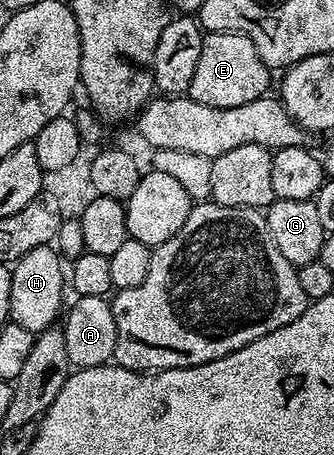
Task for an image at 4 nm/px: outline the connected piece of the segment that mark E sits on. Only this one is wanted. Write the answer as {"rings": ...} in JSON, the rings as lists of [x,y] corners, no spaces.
{"rings":[[[213,31],[204,34],[201,57],[197,57],[189,98],[201,101],[201,105],[213,105],[221,109],[246,105],[248,101],[257,101],[268,94],[271,75],[272,68],[259,56],[249,37],[237,31]]]}

